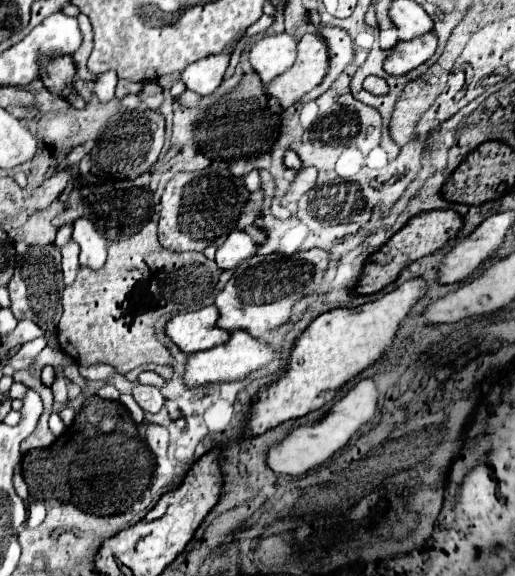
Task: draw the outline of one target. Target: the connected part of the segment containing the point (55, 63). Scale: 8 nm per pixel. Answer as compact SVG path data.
M52 56L48 64L44 64L40 68L40 80L44 82L44 86L54 92L60 94L70 88L72 80L76 78L76 68L72 64L72 58L66 56Z

